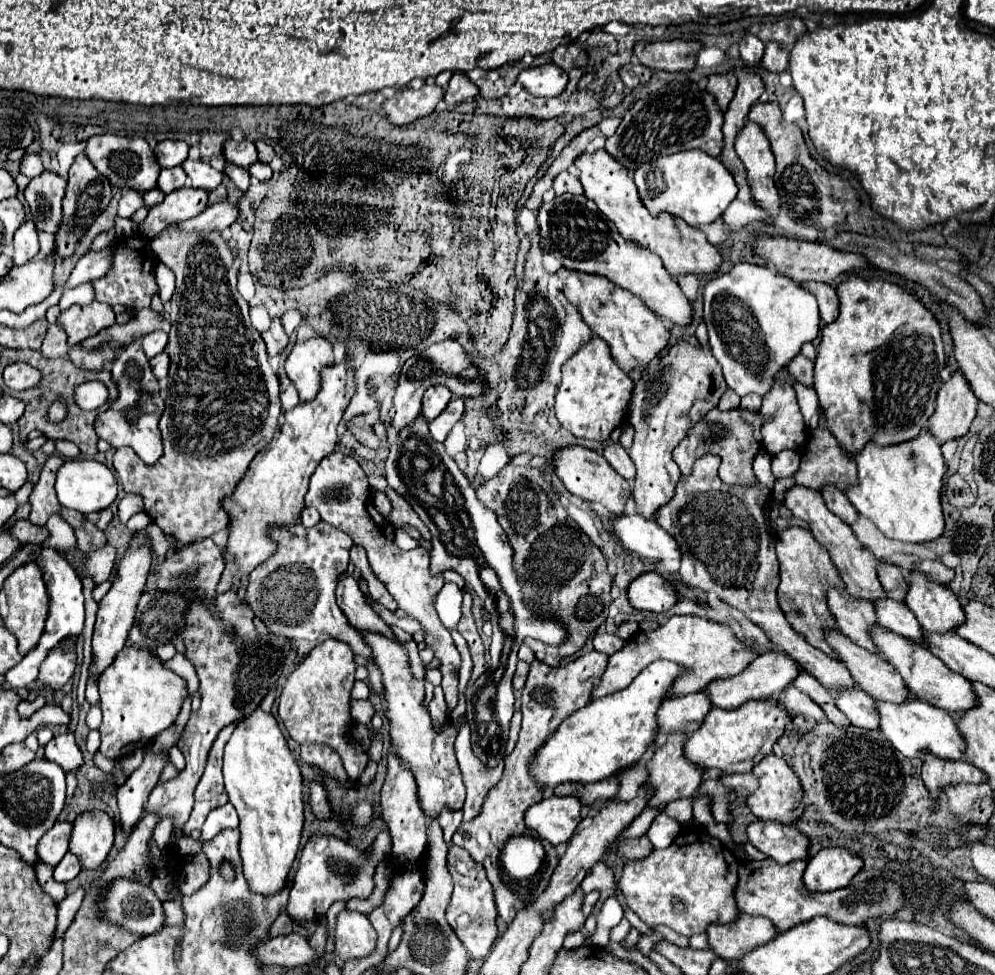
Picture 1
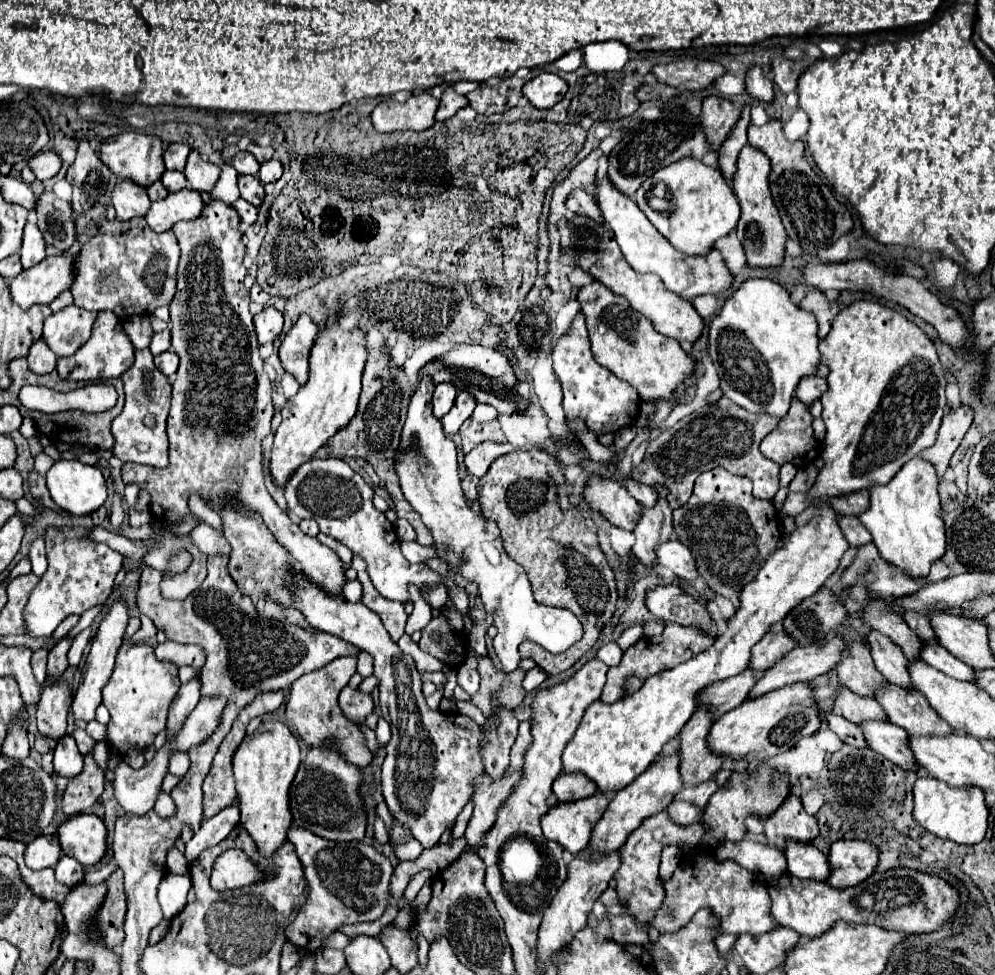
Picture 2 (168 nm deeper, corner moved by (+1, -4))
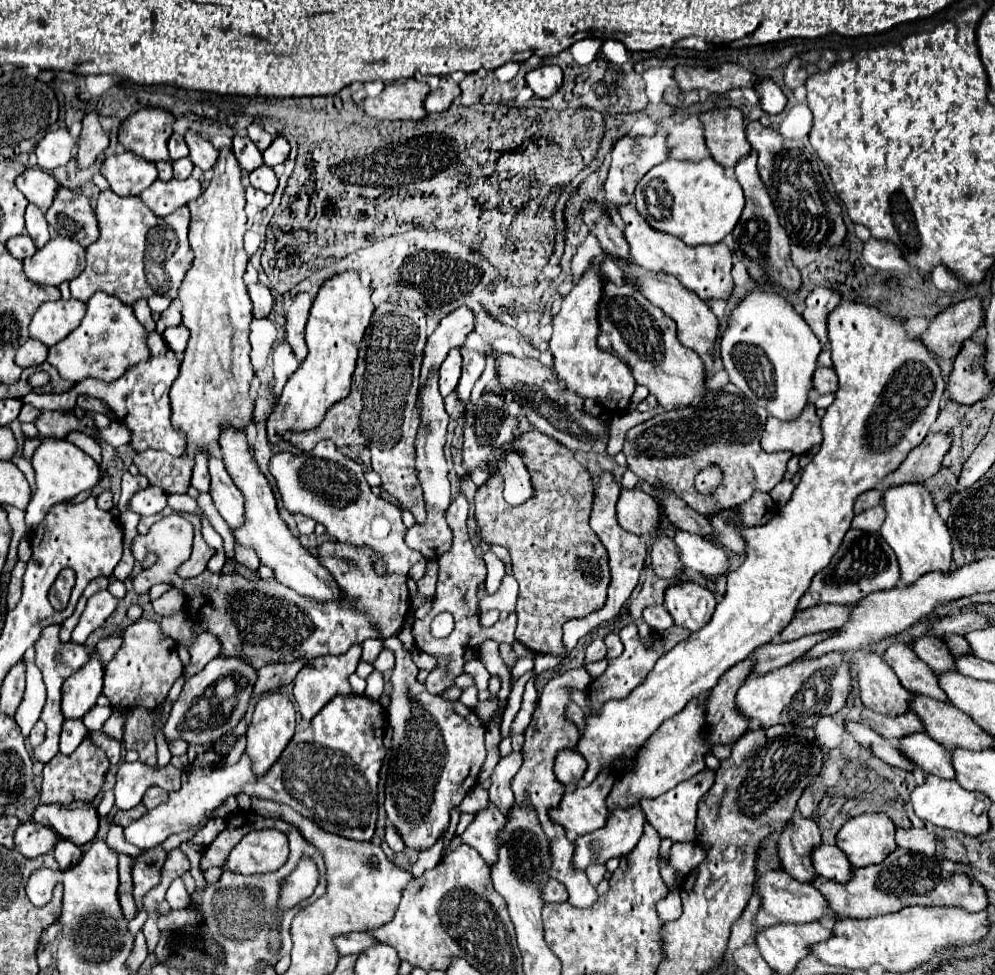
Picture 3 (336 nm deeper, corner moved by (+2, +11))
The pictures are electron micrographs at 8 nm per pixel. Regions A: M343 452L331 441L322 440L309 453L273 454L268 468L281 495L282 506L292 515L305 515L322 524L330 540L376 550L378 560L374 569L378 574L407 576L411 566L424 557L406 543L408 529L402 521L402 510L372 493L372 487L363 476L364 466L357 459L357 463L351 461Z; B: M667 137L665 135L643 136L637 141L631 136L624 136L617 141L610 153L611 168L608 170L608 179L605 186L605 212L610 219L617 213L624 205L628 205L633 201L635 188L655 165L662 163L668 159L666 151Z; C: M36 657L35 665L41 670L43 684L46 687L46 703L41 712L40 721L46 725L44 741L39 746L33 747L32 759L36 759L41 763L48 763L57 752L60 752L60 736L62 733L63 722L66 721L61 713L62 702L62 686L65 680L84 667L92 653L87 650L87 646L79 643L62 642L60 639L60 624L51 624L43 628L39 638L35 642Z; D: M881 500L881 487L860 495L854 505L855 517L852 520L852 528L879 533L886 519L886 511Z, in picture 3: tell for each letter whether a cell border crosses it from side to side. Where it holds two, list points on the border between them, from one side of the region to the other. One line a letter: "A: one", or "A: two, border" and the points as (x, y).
A: one
B: one
C: one
D: two, border (880, 500), (874, 506), (855, 514)

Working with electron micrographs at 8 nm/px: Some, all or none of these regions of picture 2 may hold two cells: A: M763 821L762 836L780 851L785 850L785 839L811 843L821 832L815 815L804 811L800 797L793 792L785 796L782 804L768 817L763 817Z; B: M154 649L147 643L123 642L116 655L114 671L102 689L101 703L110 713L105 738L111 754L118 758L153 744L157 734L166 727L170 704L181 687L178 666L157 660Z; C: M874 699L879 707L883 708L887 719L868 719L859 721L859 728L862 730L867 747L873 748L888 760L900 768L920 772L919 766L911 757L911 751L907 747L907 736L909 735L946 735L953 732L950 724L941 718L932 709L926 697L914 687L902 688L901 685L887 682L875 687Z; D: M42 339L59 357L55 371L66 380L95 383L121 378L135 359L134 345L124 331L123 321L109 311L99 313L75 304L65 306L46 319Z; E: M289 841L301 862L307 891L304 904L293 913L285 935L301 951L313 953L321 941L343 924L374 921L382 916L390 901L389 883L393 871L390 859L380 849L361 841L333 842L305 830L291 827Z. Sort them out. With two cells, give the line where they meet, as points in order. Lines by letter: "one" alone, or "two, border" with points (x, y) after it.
A: one
B: one
C: two, border (887, 719), (897, 724), (909, 734)
D: two, border (99, 313), (95, 317), (88, 339), (70, 355), (59, 357)
E: one

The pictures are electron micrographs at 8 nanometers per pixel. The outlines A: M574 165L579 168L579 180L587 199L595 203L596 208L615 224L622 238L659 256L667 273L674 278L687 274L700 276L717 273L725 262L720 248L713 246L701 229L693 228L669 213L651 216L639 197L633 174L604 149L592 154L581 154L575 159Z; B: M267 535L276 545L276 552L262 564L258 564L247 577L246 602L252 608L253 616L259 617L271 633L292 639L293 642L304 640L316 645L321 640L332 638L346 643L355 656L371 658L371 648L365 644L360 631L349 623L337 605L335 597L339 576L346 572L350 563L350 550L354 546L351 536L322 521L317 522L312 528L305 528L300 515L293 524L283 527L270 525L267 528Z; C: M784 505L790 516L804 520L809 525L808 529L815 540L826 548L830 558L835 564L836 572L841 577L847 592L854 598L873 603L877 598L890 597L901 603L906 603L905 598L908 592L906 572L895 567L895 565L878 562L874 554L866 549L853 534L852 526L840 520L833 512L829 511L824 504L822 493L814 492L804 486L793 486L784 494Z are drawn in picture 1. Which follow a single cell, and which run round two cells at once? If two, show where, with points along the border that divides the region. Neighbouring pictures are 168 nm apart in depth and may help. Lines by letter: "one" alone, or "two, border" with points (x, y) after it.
A: one
B: one
C: two, border (879, 562), (876, 568), (877, 577), (886, 596)

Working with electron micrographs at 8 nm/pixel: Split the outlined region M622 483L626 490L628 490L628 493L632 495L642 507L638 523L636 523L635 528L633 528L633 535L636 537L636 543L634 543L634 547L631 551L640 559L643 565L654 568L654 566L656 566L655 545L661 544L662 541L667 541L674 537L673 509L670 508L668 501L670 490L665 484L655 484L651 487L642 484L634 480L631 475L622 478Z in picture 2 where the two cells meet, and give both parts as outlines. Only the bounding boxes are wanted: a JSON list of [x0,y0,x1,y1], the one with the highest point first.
[[622,475,658,506],[631,484,674,568]]

